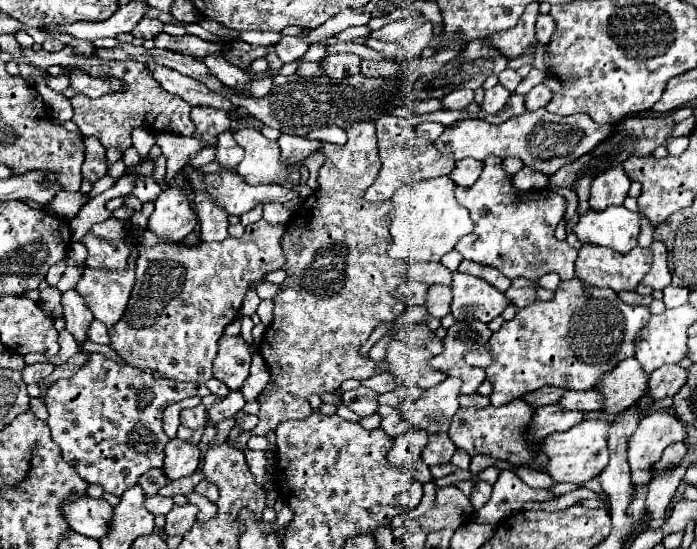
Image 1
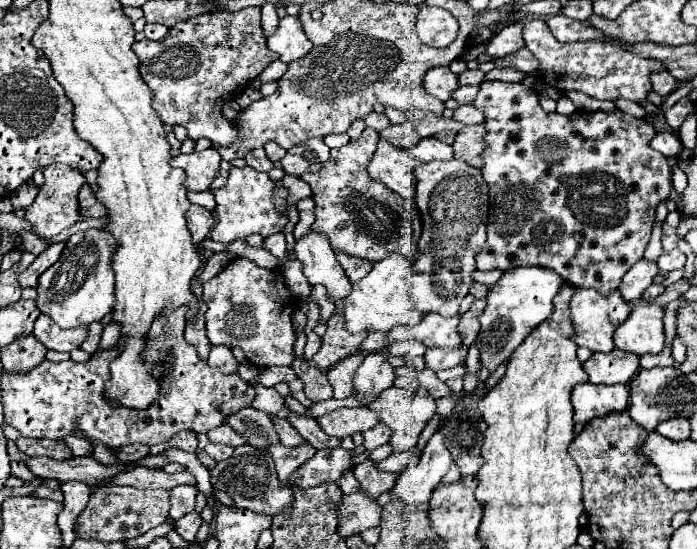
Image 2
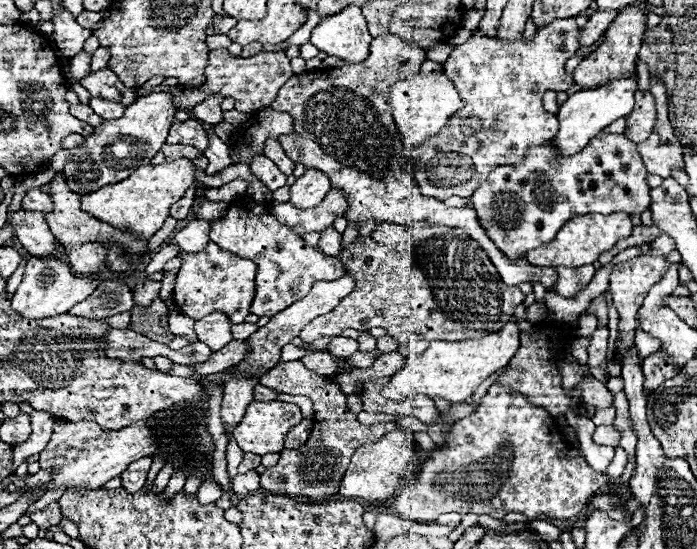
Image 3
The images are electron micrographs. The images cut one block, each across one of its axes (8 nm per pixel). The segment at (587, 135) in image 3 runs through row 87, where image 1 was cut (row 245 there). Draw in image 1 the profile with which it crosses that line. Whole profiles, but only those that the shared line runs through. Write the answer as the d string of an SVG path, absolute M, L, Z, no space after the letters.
M608 206L604 212L590 210L576 222L574 232L580 242L608 246L624 254L638 244L640 212L630 212L624 206Z

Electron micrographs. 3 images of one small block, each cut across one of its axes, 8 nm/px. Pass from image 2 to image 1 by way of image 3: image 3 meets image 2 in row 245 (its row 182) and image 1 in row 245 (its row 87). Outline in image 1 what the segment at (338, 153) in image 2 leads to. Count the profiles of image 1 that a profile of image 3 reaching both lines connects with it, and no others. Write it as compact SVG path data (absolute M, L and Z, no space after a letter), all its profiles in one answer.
M356 122L346 130L346 134L348 142L344 146L322 142L324 148L320 148L320 154L326 156L326 162L322 164L318 176L320 188L286 222L282 248L286 256L284 272L288 278L282 284L282 292L274 298L274 320L266 328L260 342L260 354L270 370L272 380L276 382L276 390L266 398L258 398L260 422L252 434L268 434L274 432L280 422L308 418L312 414L308 402L312 394L332 394L340 390L340 384L348 378L366 380L380 372L388 372L388 364L384 364L384 360L374 362L370 356L362 356L360 346L368 340L378 324L396 320L408 308L408 304L396 300L394 292L400 288L400 284L408 282L408 264L412 262L396 260L386 254L386 248L392 244L392 236L388 232L392 200L376 204L364 200L366 190L376 180L380 170L374 122Z

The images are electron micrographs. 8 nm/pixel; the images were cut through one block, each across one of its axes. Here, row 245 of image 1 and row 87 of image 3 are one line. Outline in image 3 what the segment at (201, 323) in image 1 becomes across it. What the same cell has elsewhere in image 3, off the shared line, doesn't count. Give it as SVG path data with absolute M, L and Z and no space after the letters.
M220 48L220 50L209 52L206 84L198 88L184 88L184 86L156 86L154 90L138 88L136 92L138 96L144 96L148 92L164 92L164 90L170 92L172 90L176 108L192 108L200 100L204 100L208 94L222 94L222 96L232 96L236 100L238 112L250 114L250 112L256 112L260 106L268 106L276 98L280 86L284 86L284 82L290 76L292 76L290 58L284 52L260 52L252 58L234 58L228 54L226 48Z

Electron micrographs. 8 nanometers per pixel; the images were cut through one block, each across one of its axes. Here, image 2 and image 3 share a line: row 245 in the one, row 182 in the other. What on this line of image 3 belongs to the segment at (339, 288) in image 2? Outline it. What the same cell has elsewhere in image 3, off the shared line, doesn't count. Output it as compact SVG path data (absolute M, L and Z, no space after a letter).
M306 170L304 176L300 176L294 186L290 186L290 204L300 210L316 208L326 198L330 188L332 186L326 174L318 170Z

